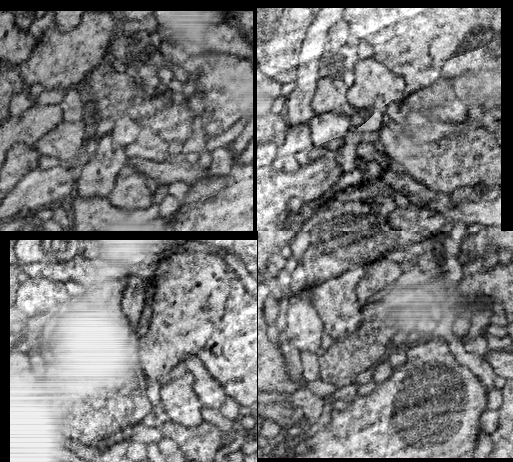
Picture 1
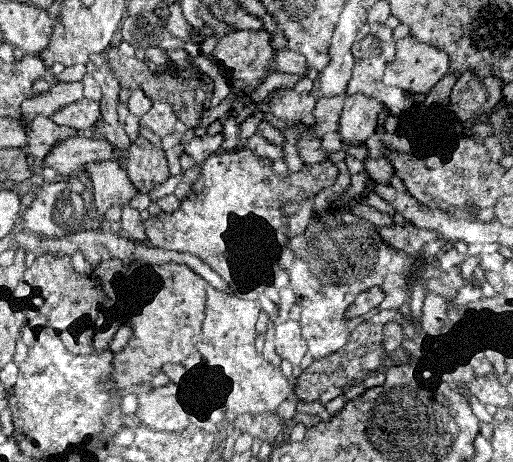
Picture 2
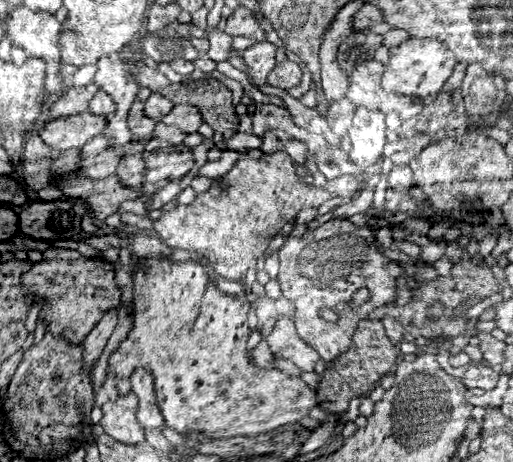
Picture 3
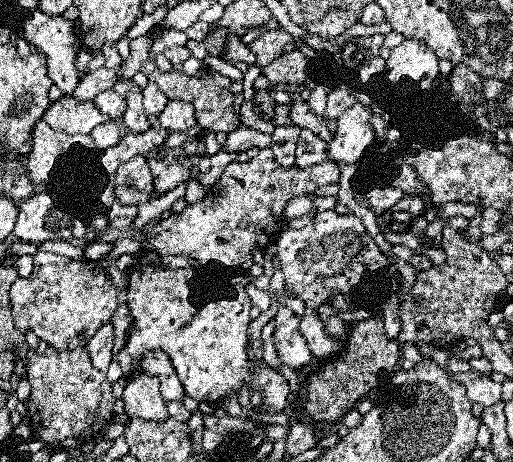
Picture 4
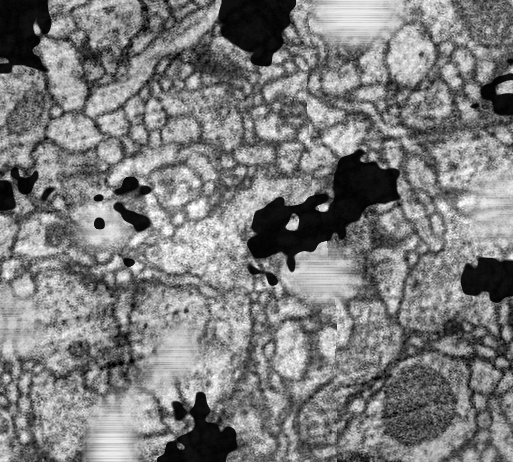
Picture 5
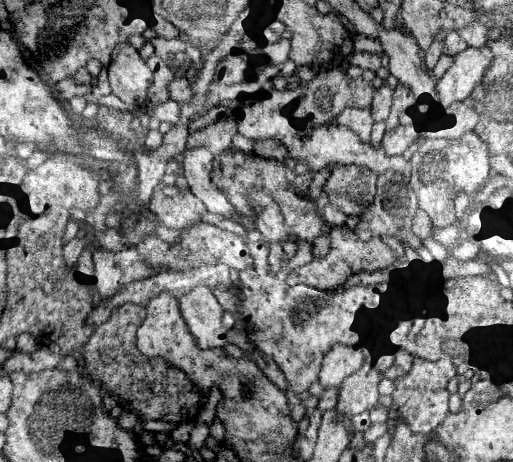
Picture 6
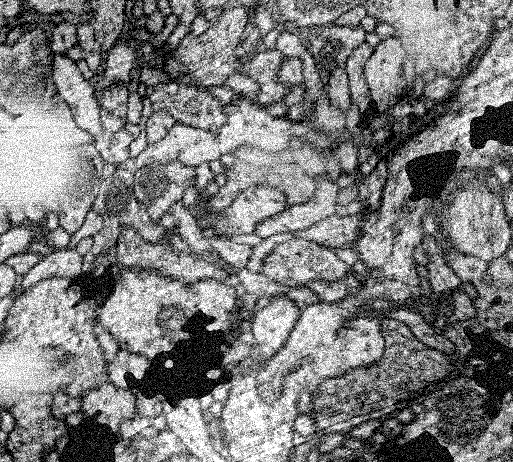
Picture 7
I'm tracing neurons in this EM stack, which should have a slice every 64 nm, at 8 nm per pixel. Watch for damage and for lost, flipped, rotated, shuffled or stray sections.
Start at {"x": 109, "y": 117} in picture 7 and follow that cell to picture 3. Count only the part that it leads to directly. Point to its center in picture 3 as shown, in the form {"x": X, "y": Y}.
{"x": 102, "y": 105}

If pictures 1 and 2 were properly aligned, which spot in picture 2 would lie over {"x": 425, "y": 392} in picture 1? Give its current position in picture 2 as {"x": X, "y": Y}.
{"x": 405, "y": 410}

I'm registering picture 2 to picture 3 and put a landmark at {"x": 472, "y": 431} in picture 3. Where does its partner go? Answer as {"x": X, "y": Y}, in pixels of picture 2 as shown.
{"x": 485, "y": 456}

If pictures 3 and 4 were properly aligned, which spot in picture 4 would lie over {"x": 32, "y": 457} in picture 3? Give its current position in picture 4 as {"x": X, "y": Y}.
{"x": 58, "y": 447}

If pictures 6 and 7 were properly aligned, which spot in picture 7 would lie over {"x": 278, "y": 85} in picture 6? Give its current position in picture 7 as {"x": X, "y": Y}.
{"x": 238, "y": 95}

